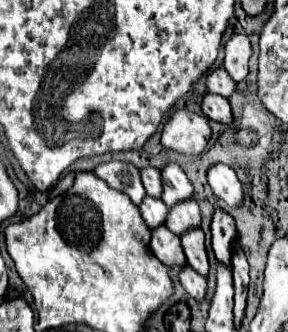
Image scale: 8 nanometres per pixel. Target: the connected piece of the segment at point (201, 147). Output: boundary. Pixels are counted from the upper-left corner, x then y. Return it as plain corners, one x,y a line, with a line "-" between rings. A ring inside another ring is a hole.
179,108
171,114
163,128
161,142
165,148
177,154
199,156
205,152
211,138
211,126
205,116
199,116
187,108

